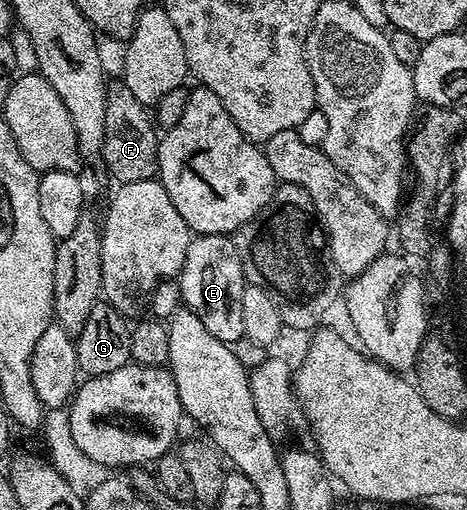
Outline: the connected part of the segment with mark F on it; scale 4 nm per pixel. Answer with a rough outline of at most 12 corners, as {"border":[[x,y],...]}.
{"border":[[124,80],[107,91],[101,161],[117,185],[158,176],[159,133]]}

